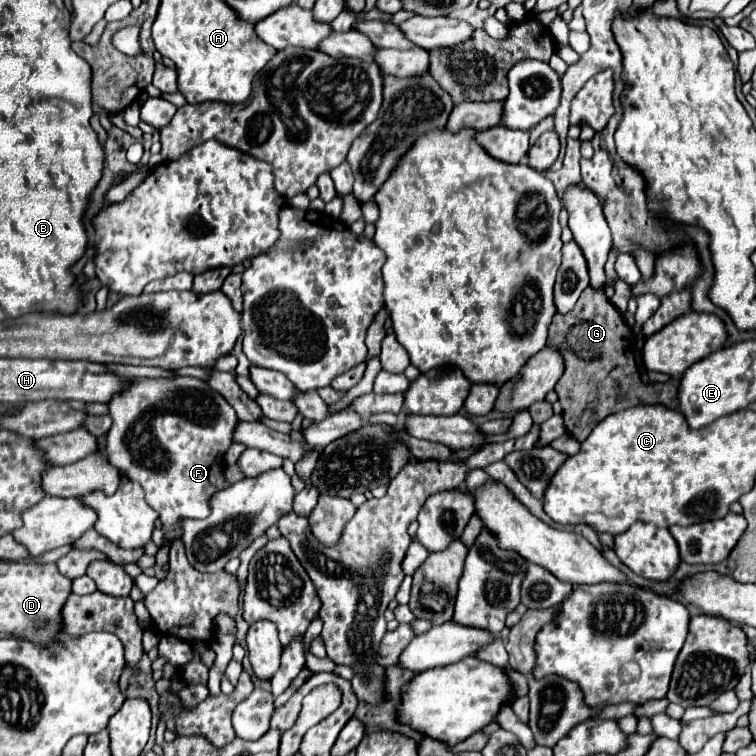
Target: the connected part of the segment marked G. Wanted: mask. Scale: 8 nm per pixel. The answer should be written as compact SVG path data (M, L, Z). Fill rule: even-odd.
M584 289L574 313L554 315L546 343L556 347L564 359L564 373L556 383L556 393L562 403L564 425L572 437L584 441L606 415L638 403L678 403L678 383L642 383L634 359L634 333L604 295L604 289Z

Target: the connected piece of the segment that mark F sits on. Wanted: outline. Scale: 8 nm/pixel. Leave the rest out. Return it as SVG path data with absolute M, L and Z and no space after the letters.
M134 377L128 381L132 381L132 385L128 385L128 391L124 389L120 397L112 397L108 405L114 423L108 431L106 453L114 467L126 473L128 479L142 485L148 505L160 513L160 519L164 523L164 539L172 541L180 537L178 521L182 517L208 517L208 499L216 491L228 487L222 477L222 459L232 443L232 429L236 427L238 417L236 411L224 401L224 397L220 397L220 393L216 393L208 387L206 381L196 377Z

